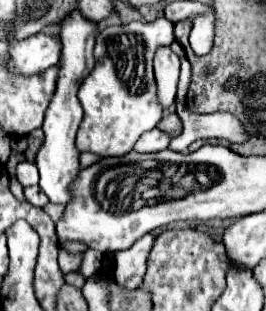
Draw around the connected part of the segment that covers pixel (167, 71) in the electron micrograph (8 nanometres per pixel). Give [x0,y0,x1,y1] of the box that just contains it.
[155,47,179,111]

